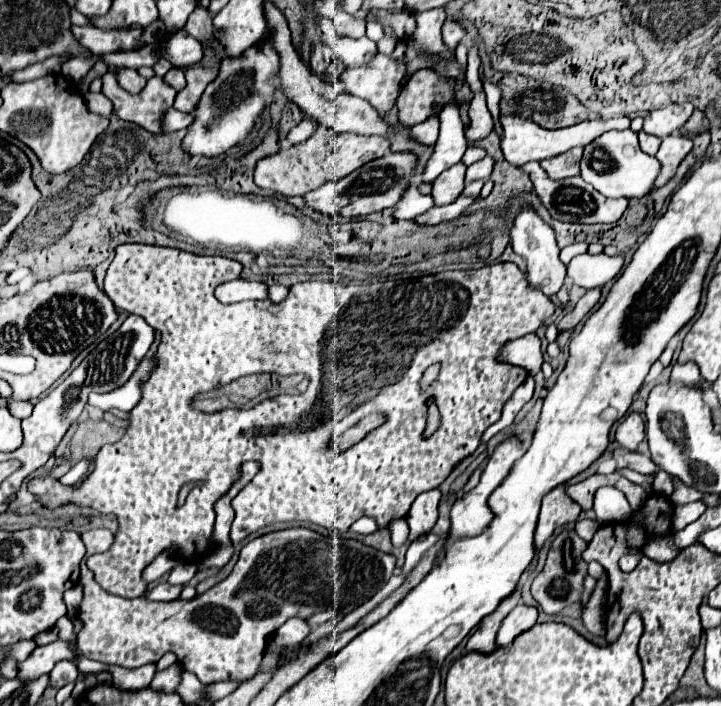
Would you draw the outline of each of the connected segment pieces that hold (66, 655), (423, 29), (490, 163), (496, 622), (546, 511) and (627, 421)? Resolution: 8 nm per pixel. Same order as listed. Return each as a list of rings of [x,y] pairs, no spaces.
[[[56,640],[52,644],[46,644],[46,646],[38,646],[32,656],[20,664],[20,676],[28,676],[28,680],[32,676],[42,676],[42,674],[50,674],[50,670],[54,668],[56,662],[60,660],[70,660],[70,662],[76,662],[76,652],[74,648],[68,644],[68,642],[62,642],[62,640]]]
[[[444,8],[416,14],[414,34],[408,40],[400,40],[390,56],[376,54],[366,66],[346,68],[340,74],[342,92],[358,96],[358,98],[366,98],[380,116],[386,116],[386,112],[390,112],[394,108],[396,98],[400,94],[398,86],[402,88],[412,78],[412,74],[416,74],[418,70],[424,70],[424,68],[426,70],[438,70],[438,64],[444,62],[442,76],[452,80],[452,82],[458,82],[464,74],[464,68],[458,64],[454,52],[450,48],[446,48],[446,44],[442,42],[442,24],[444,24],[444,20],[446,20],[446,10]]]
[[[490,156],[474,162],[468,170],[466,170],[466,182],[474,182],[474,180],[482,180],[482,178],[488,178],[492,174],[492,168],[494,168],[494,160]]]
[[[520,588],[508,596],[508,600],[504,600],[504,604],[500,604],[500,608],[496,608],[496,612],[492,616],[486,616],[480,624],[480,628],[470,636],[468,644],[466,644],[466,652],[478,652],[478,654],[492,654],[496,650],[496,632],[500,628],[500,622],[508,616],[508,612],[518,604],[520,600]]]
[[[560,484],[552,492],[548,492],[542,500],[542,510],[536,528],[536,550],[542,548],[544,540],[548,540],[556,528],[576,522],[582,508],[566,494],[566,484]]]
[[[632,412],[624,418],[624,422],[618,426],[616,430],[616,442],[630,450],[630,452],[636,452],[638,450],[638,444],[644,440],[644,422],[640,418],[640,414]]]

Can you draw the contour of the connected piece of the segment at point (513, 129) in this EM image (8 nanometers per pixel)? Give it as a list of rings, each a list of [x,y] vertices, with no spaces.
[[[502,114],[500,124],[502,124],[500,148],[504,152],[504,158],[514,166],[522,166],[522,164],[532,162],[532,160],[540,162],[540,160],[558,156],[558,154],[562,154],[570,148],[576,148],[576,146],[584,148],[584,144],[590,144],[596,136],[600,136],[608,130],[626,130],[626,128],[630,128],[630,120],[626,116],[612,118],[612,120],[586,120],[586,122],[574,124],[574,126],[564,128],[564,130],[544,130],[536,122],[532,122],[528,118],[522,118],[518,114]]]

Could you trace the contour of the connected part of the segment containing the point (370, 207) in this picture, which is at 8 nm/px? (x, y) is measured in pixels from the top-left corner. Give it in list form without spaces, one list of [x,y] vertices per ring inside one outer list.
[[[388,152],[388,156],[380,160],[372,160],[372,164],[364,164],[364,168],[358,168],[346,178],[328,182],[318,190],[304,194],[304,202],[310,210],[326,214],[330,218],[334,214],[344,218],[356,218],[356,216],[380,212],[384,208],[392,208],[396,206],[396,200],[400,200],[400,192],[404,192],[404,188],[408,186],[414,164],[416,164],[416,156],[412,152]]]

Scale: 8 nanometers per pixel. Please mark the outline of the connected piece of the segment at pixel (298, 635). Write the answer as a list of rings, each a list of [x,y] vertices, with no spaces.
[[[292,618],[292,620],[284,622],[284,624],[278,628],[274,640],[276,640],[280,646],[294,646],[294,644],[302,642],[302,640],[308,636],[308,632],[310,632],[310,626],[308,626],[306,620]]]

